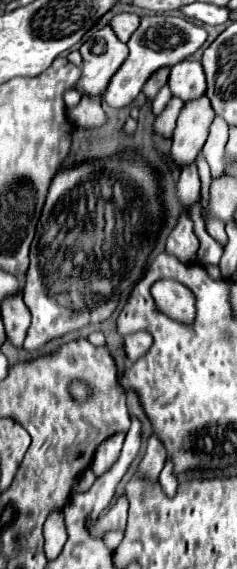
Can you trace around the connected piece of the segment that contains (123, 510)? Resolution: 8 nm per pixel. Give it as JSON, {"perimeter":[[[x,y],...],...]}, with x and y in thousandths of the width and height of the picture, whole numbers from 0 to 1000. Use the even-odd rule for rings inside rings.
{"perimeter":[[[515,868],[439,907],[422,907],[397,921],[380,921],[380,931],[397,942],[430,946],[439,935],[456,931],[523,931],[532,914],[540,914],[540,875],[532,868]]]}

